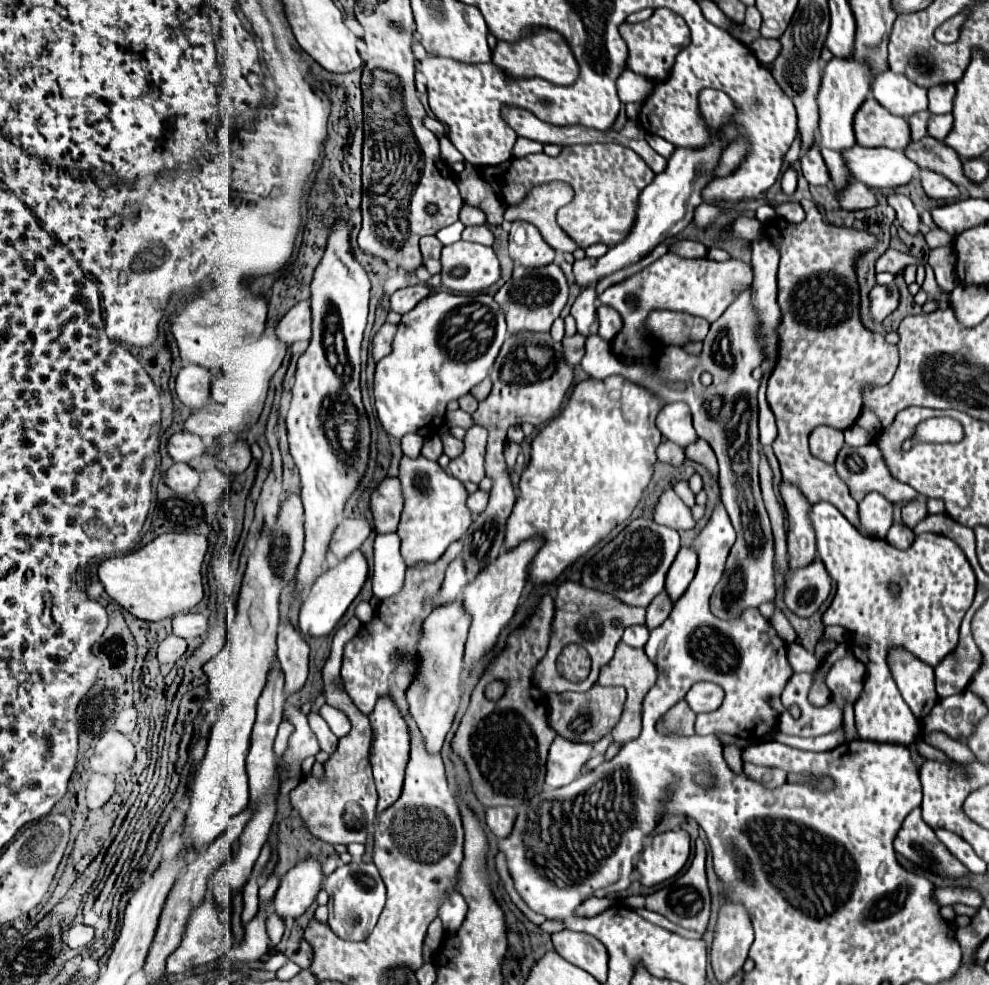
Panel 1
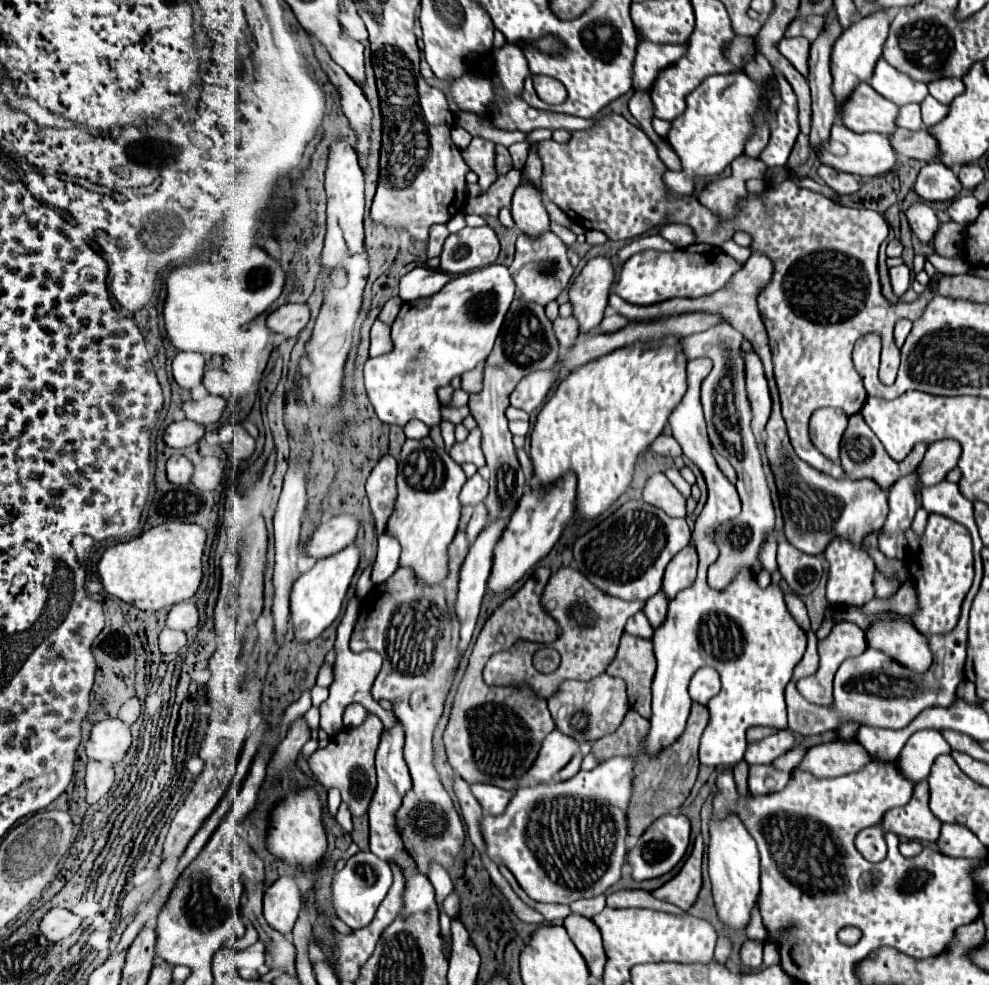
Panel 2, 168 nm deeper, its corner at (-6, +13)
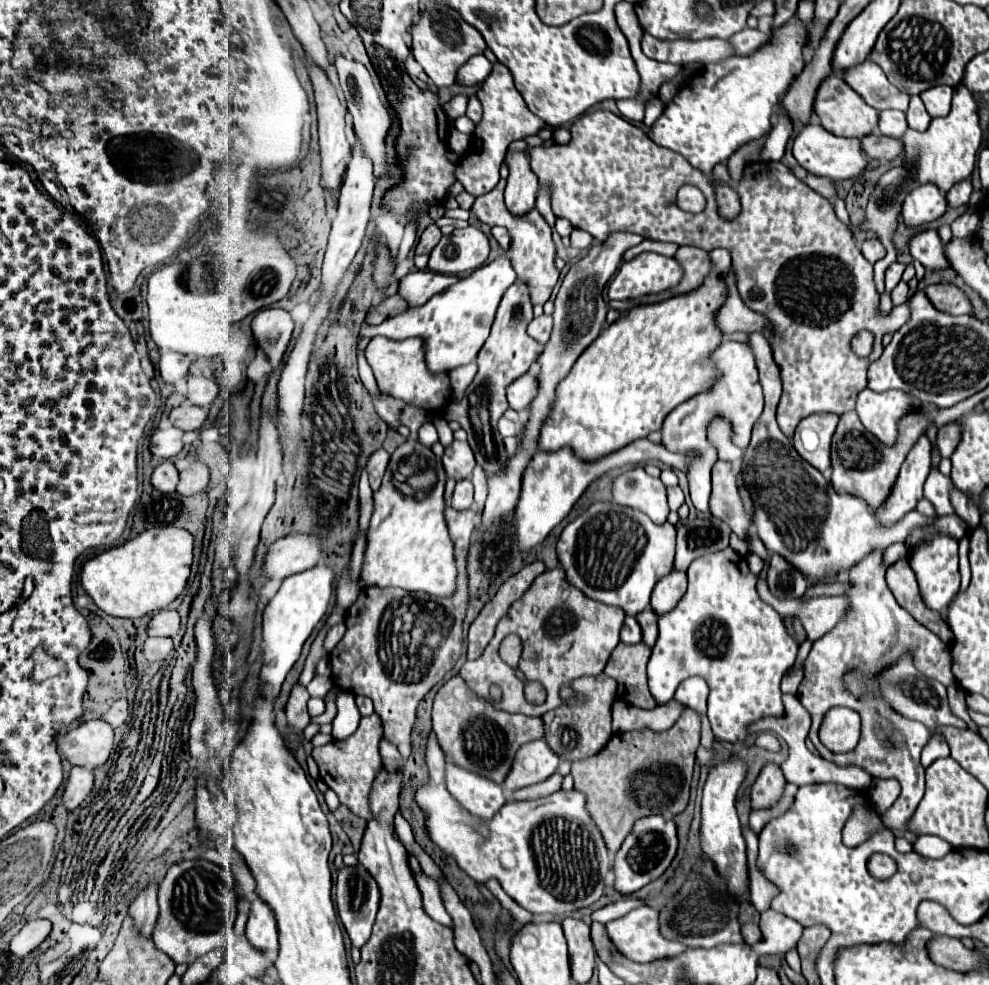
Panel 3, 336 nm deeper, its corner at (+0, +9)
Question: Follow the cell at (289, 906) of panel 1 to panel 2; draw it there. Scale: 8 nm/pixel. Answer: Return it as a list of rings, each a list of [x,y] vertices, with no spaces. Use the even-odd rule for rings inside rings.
[[[280,877],[274,885],[266,889],[264,919],[274,931],[288,937],[292,933],[300,909],[302,909],[302,897],[294,877]]]

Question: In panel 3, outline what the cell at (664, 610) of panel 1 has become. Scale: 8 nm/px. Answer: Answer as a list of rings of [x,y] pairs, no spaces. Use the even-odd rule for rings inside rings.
[[[644,609],[644,613],[638,613],[636,619],[642,627],[642,641],[654,647],[656,637],[658,637],[658,615],[652,609]]]

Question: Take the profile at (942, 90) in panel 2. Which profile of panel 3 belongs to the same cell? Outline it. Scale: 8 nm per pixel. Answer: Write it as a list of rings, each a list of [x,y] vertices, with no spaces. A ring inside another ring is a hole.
[[[938,85],[938,87],[932,87],[924,93],[920,93],[924,105],[926,105],[926,111],[932,115],[932,117],[946,117],[948,111],[950,111],[950,101],[952,101],[952,87],[948,85]]]

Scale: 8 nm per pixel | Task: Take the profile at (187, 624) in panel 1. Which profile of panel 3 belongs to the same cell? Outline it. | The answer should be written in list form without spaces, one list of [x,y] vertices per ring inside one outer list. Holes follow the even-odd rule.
[[[160,611],[158,615],[152,617],[148,625],[148,635],[150,637],[174,637],[180,629],[180,615],[178,611]]]

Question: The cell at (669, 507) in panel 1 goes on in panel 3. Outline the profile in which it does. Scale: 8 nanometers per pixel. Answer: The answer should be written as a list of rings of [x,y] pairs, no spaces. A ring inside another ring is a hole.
[[[644,467],[630,469],[614,479],[614,501],[646,513],[658,525],[666,523],[670,513],[664,483],[650,477]]]

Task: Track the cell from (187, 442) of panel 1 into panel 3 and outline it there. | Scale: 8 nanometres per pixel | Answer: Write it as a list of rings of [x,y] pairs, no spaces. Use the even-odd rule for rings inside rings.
[[[168,427],[168,429],[158,429],[150,437],[150,451],[154,457],[160,459],[170,459],[182,451],[182,435],[184,431],[178,427]]]

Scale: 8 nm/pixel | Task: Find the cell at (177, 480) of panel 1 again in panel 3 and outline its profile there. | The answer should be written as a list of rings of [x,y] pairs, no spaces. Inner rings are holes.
[[[168,459],[164,463],[160,463],[154,473],[152,473],[152,485],[162,491],[162,493],[174,493],[176,485],[178,485],[178,469],[174,467],[174,463]]]

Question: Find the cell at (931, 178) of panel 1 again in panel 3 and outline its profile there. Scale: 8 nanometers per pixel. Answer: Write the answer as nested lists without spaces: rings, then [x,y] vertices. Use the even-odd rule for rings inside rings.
[[[918,185],[904,199],[902,219],[908,227],[918,227],[922,223],[938,219],[946,209],[946,195],[936,185]]]

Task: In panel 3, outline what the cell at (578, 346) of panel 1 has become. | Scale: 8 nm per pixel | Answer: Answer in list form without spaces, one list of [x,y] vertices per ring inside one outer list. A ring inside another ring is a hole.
[[[550,315],[534,317],[534,321],[528,325],[528,335],[534,337],[536,341],[540,341],[542,345],[548,343],[550,333],[552,333],[552,317]]]

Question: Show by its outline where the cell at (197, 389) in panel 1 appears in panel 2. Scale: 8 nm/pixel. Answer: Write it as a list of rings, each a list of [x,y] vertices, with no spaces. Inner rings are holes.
[[[180,351],[174,361],[172,361],[172,375],[174,381],[184,387],[184,389],[192,389],[194,385],[202,383],[202,375],[204,375],[204,367],[206,367],[206,359],[200,353],[186,353]]]

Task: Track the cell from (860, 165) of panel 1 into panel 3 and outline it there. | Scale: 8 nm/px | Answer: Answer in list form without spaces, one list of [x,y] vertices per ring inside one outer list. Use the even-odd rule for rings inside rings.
[[[808,123],[802,133],[796,135],[794,139],[794,149],[792,149],[796,161],[808,171],[808,173],[816,173],[820,177],[828,177],[832,181],[838,179],[852,179],[858,177],[860,173],[866,171],[870,159],[864,153],[862,145],[858,139],[846,139],[846,137],[838,137],[830,131],[826,131],[822,125],[818,123]]]

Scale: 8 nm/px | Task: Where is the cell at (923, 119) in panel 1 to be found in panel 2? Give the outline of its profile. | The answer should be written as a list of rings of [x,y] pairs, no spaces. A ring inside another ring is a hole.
[[[904,105],[898,111],[898,127],[910,129],[910,131],[918,131],[922,129],[922,119],[920,119],[920,105]]]

